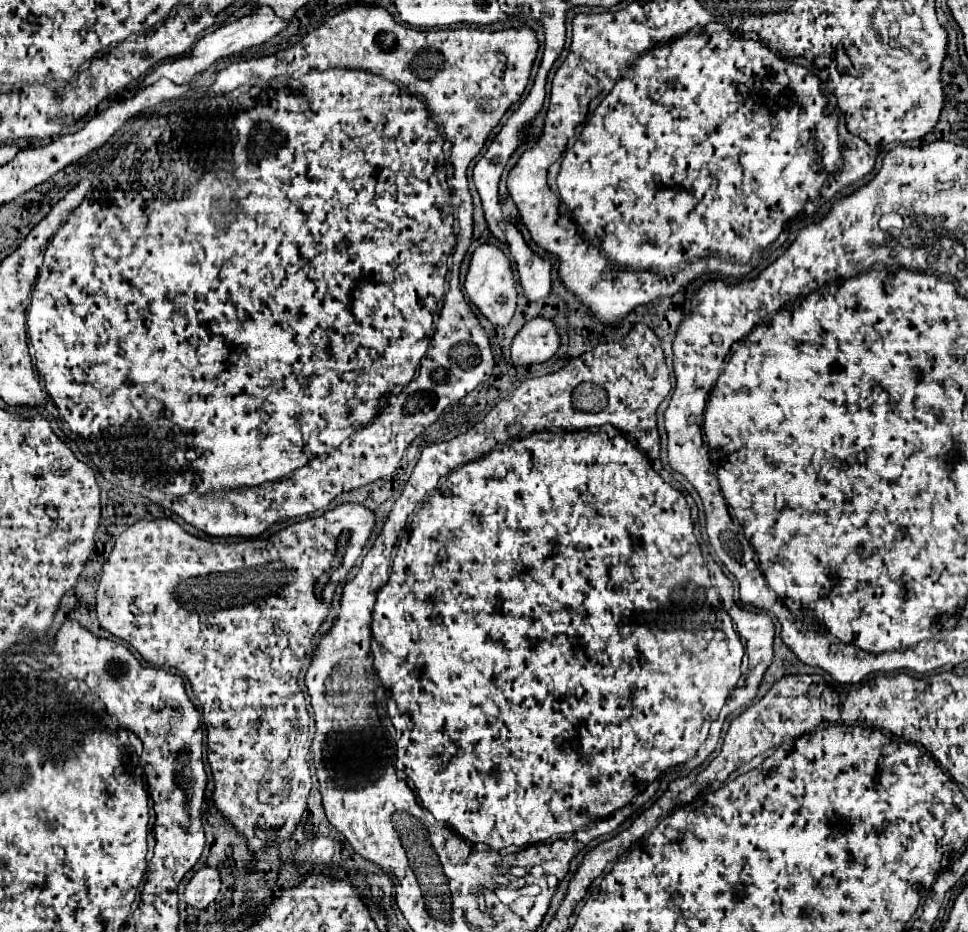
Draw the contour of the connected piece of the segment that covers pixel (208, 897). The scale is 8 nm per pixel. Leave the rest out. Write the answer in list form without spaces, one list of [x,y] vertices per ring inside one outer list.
[[[203,867],[189,879],[183,895],[187,905],[191,905],[193,909],[205,909],[209,903],[215,901],[219,887],[221,887],[219,873],[211,867]]]

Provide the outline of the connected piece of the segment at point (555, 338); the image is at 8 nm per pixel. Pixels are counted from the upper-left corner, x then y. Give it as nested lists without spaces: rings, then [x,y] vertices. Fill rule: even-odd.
[[[531,319],[515,335],[511,343],[513,365],[545,363],[559,349],[559,335],[551,321]]]

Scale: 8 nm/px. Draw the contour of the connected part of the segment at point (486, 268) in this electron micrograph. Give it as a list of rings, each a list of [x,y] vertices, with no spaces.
[[[481,245],[475,249],[467,275],[465,275],[465,291],[469,301],[479,309],[483,317],[487,317],[493,325],[507,325],[515,313],[515,303],[517,303],[517,291],[515,291],[515,281],[513,273],[509,267],[507,257],[503,251],[495,245]]]

